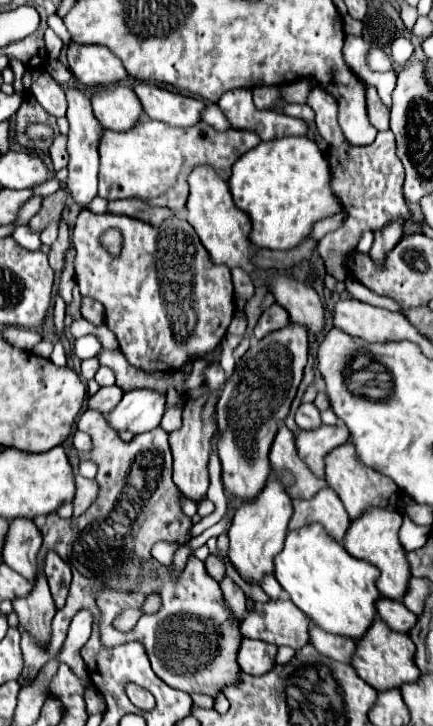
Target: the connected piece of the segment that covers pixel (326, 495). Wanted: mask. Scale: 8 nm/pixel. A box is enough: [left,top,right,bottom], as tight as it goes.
[288,488,350,540]

